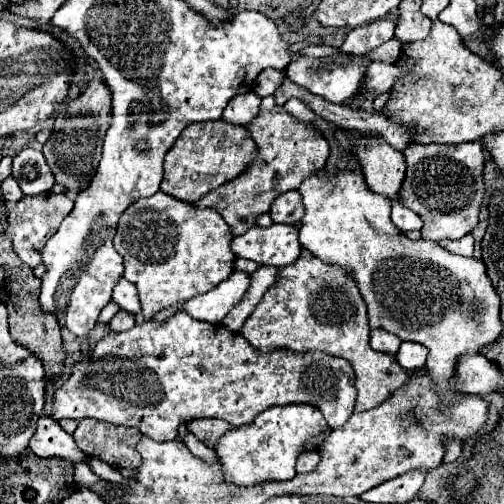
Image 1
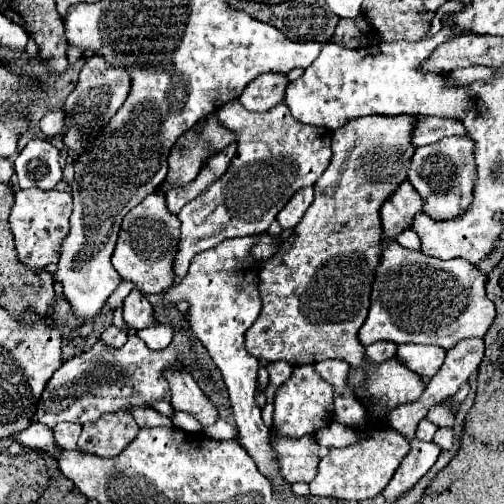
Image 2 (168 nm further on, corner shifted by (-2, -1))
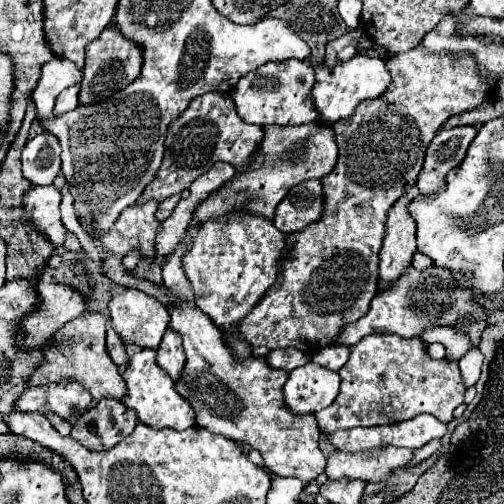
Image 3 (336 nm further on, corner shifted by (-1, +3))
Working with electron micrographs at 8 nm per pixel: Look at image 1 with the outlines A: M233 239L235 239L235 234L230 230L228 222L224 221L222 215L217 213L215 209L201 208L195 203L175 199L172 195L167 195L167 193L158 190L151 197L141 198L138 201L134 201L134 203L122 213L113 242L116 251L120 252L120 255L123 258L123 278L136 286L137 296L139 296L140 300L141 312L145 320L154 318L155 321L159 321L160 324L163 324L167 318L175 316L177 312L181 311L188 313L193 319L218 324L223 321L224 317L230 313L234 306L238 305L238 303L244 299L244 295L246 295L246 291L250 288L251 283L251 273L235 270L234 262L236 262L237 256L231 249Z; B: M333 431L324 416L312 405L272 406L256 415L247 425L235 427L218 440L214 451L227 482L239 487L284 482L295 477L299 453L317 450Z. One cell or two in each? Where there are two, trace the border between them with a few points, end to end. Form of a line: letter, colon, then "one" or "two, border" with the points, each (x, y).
A: two, border (235, 270), (210, 290), (185, 300), (179, 305), (164, 308), (153, 317)
B: one

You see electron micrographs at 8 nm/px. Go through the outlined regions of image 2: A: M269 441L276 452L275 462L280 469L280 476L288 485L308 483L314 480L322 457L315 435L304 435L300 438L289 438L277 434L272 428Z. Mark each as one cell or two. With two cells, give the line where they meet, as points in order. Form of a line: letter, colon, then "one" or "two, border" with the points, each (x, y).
A: one

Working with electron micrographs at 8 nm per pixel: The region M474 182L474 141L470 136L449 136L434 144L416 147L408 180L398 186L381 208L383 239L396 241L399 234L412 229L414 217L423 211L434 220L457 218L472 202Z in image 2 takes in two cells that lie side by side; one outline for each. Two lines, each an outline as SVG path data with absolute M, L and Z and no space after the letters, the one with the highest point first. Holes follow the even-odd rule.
M449 136L434 144L416 147L408 180L423 200L423 211L434 220L457 218L473 199L475 182L474 141L470 136Z
M405 180L381 208L383 239L396 241L399 234L412 229L414 217L421 212L423 212L422 197L412 187L410 181Z

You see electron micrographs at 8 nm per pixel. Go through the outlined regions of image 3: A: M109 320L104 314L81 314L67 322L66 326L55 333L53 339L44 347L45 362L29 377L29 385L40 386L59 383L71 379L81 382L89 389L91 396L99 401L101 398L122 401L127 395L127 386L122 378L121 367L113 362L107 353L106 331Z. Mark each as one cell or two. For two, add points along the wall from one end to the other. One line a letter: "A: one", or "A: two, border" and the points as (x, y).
A: one

